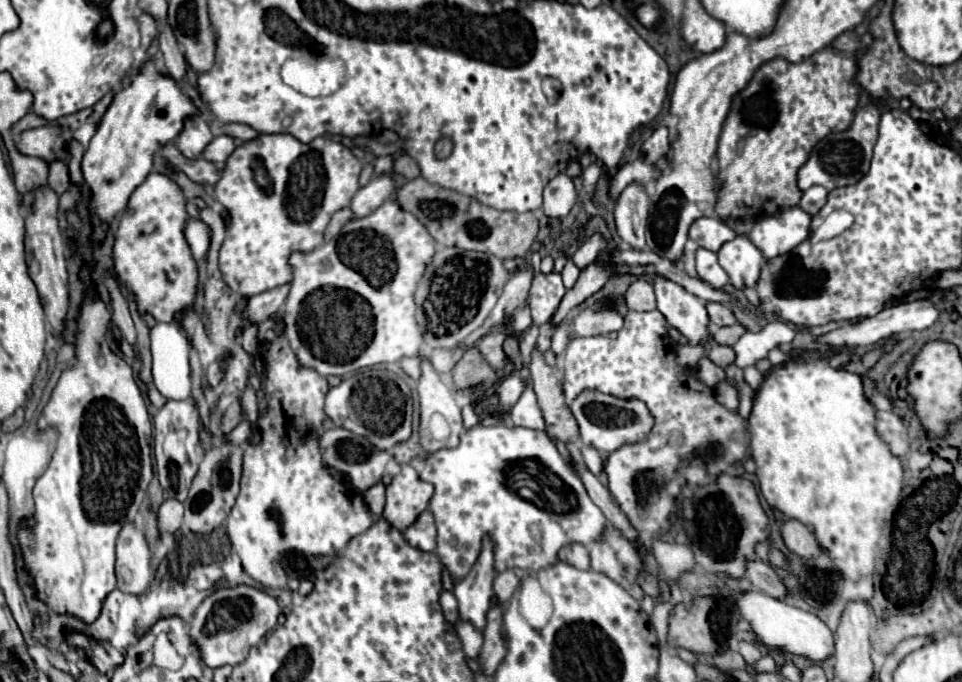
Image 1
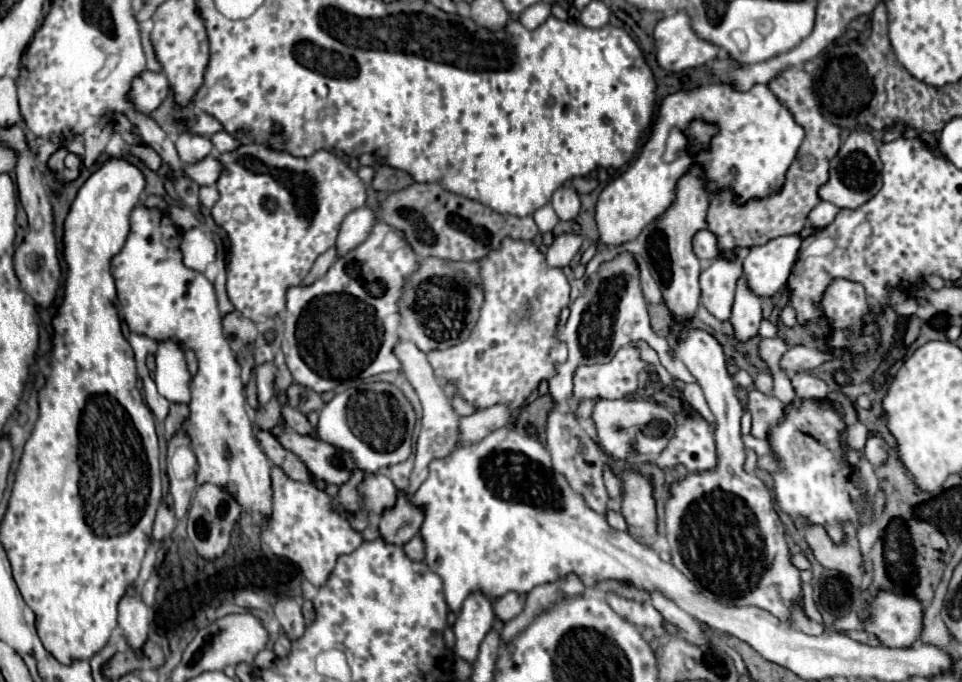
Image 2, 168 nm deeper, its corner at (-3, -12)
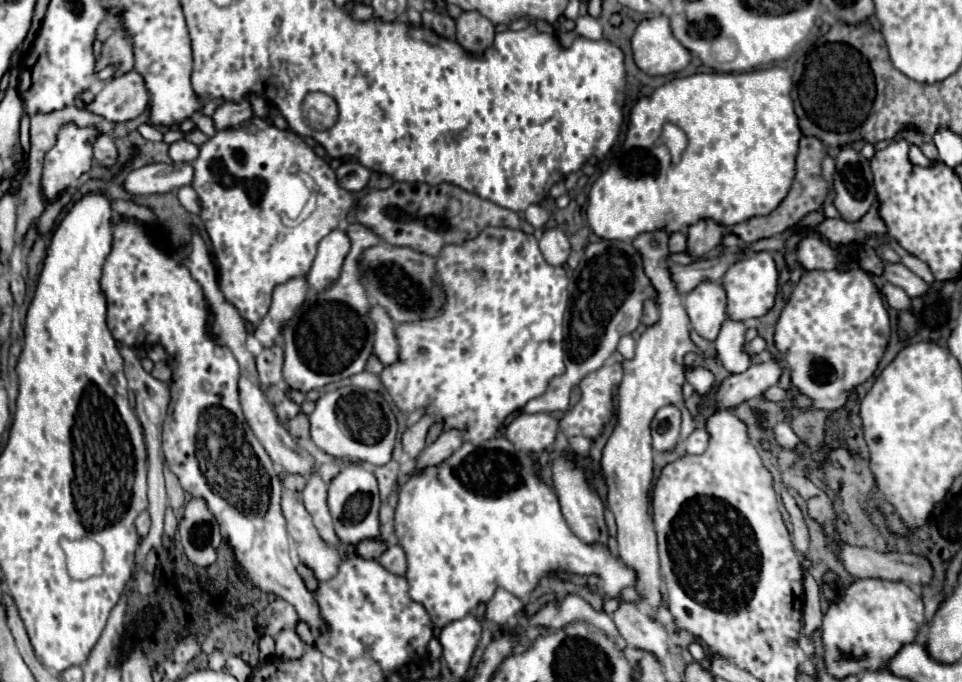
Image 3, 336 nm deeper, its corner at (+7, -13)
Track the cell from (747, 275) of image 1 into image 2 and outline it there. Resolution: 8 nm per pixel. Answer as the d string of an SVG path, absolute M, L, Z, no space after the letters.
M742 275L736 283L736 299L732 307L732 325L736 331L736 337L746 341L758 333L758 325L762 319L762 307L760 307L760 297L750 291L746 277Z

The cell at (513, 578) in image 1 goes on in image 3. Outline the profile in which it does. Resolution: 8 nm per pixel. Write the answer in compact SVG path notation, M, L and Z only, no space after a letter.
M498 588L492 596L492 600L488 602L488 608L486 608L486 618L494 624L508 624L522 608L522 600L512 596L510 592Z

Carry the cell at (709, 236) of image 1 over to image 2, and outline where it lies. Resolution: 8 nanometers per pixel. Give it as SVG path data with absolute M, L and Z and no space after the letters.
M708 229L698 231L694 235L692 245L694 245L694 253L698 255L698 259L718 259L718 257L722 257L722 249L718 247L718 237Z

